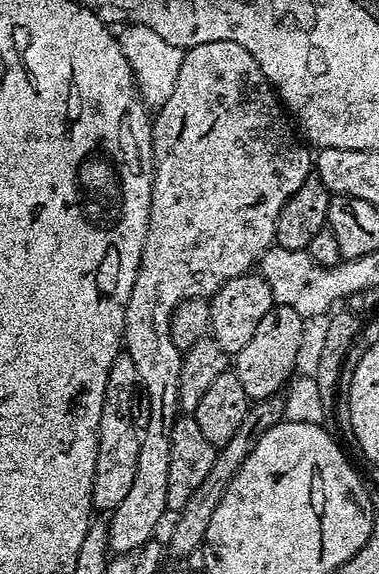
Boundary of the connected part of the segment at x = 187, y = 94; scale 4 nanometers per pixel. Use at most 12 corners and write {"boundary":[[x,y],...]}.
{"boundary":[[186,50],[151,126],[122,348],[149,397],[107,521],[131,555],[168,512],[179,302],[275,244],[313,173],[257,59]]}

